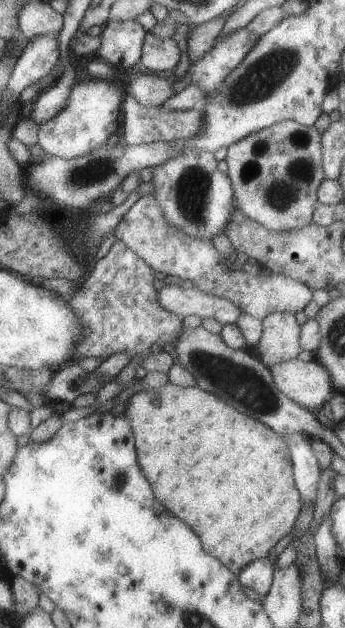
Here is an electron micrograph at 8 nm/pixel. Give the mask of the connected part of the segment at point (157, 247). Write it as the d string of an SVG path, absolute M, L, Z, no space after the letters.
M152 193L139 197L122 218L120 218L113 230L115 231L116 240L123 242L142 260L145 260L154 273L159 272L160 274L164 274L167 281L188 284L196 287L204 294L229 300L240 309L241 313L249 314L258 320L262 320L265 316L275 312L286 311L295 314L295 312L302 310L311 300L313 290L301 282L289 279L287 276L272 273L269 276L262 273L259 275L250 275L241 269L230 270L228 266L231 262L227 260L227 257L218 253L218 250L214 249L210 239L190 238L185 232L182 232L175 226L169 225L163 217L163 210Z

